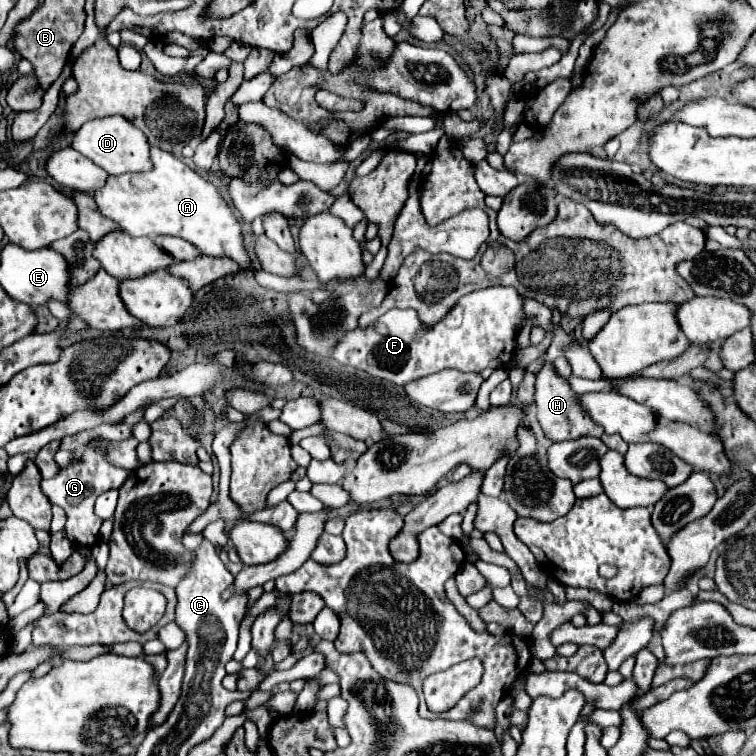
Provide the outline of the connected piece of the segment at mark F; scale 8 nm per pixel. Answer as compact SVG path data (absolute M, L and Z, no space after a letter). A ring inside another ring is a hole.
M489 287L461 297L445 319L433 327L425 327L413 309L391 309L373 325L355 327L345 333L337 341L333 357L343 365L395 385L407 385L441 369L459 369L465 373L481 373L487 367L497 369L499 365L507 369L521 317L523 299L513 287Z

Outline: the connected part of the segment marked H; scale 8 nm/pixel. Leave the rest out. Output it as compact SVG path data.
M543 363L543 367L537 371L535 381L535 405L537 405L537 421L545 435L551 441L567 441L567 439L579 439L585 435L595 435L595 431L605 433L603 427L593 423L589 413L579 405L579 393L575 393L569 385L569 379L557 375L553 363Z

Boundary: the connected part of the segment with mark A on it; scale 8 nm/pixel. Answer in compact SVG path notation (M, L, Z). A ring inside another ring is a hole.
M151 147L151 155L153 171L119 177L111 175L107 179L105 187L95 193L95 201L97 207L101 207L101 213L109 215L109 219L115 223L121 223L121 229L133 237L177 235L199 247L199 251L205 255L229 257L237 261L241 269L249 269L251 257L243 245L241 221L221 197L219 187L179 161L173 153Z

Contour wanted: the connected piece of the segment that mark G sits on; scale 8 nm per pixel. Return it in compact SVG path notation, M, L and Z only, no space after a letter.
M93 439L93 441L89 441L87 447L81 453L81 463L73 463L73 465L61 467L61 471L53 479L41 481L41 489L49 497L49 501L53 505L59 505L59 507L65 509L65 513L67 513L65 533L77 545L89 545L91 547L91 545L97 543L101 519L95 517L93 503L95 503L97 495L101 495L103 491L107 491L107 489L103 489L103 483L111 483L111 479L119 479L119 483L121 483L121 479L123 479L123 471L117 469L115 465L111 465L107 461L105 447L107 447L105 439Z

